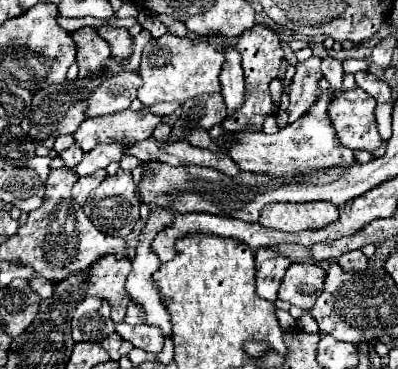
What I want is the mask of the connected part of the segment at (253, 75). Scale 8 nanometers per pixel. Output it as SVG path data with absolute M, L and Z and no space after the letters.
M257 23L255 27L243 31L243 35L237 35L235 39L237 39L237 43L233 47L243 57L247 93L245 93L245 103L241 105L241 109L233 115L233 119L225 119L223 127L227 131L241 131L243 127L247 129L247 125L251 125L253 131L261 131L265 115L273 115L275 113L273 101L271 101L271 93L269 93L269 83L279 77L279 69L281 69L281 63L285 59L285 53L283 53L279 35L273 29L269 29L269 27L261 25L261 23Z

